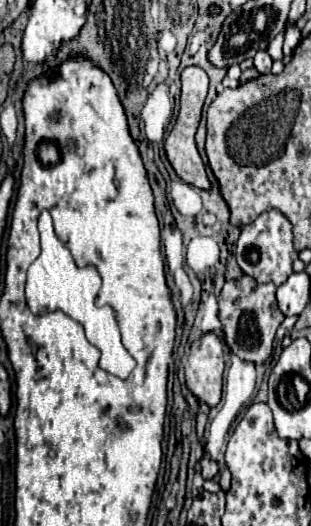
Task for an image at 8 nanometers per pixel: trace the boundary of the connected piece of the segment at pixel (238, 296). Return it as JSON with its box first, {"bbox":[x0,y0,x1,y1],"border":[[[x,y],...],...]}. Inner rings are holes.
{"bbox":[218,275,284,363],"border":[[[242,275],[238,279],[228,281],[222,287],[218,303],[220,303],[220,321],[226,335],[226,345],[230,347],[230,351],[244,361],[264,363],[272,355],[276,329],[284,321],[280,307],[276,307],[276,285],[274,283],[260,285],[250,275]]]}

